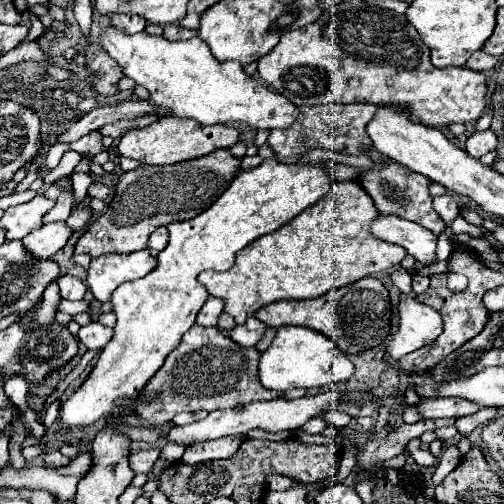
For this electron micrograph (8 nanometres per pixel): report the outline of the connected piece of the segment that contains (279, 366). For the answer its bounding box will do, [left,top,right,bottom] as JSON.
[260,327,356,391]

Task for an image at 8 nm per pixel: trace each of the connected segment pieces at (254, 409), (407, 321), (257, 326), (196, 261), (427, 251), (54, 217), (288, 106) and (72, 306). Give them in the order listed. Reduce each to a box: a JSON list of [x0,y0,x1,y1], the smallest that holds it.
[[166,391,340,447],[388,295,444,359],[230,317,266,347],[60,159,334,429],[370,215,436,265],[44,185,72,223],[102,27,300,131],[58,299,88,313]]

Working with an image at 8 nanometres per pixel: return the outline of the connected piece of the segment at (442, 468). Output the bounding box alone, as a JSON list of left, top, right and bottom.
[432,445,462,487]

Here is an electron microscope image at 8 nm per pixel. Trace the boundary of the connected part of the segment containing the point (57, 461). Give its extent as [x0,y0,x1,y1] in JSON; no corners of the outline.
[44,451,72,467]

